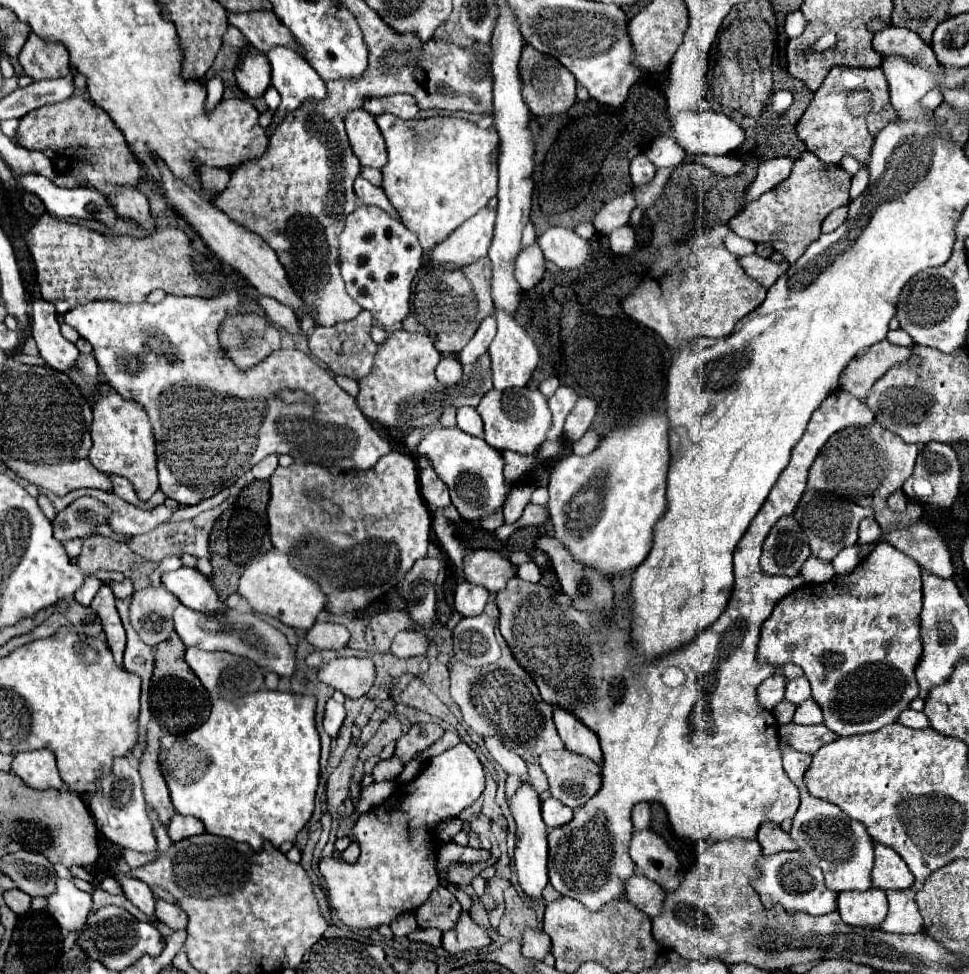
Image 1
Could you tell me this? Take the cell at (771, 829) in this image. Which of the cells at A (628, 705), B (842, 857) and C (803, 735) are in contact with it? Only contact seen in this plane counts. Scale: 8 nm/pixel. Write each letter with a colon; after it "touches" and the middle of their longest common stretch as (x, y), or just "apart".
A: touches (765, 821)
B: touches (793, 840)
C: apart

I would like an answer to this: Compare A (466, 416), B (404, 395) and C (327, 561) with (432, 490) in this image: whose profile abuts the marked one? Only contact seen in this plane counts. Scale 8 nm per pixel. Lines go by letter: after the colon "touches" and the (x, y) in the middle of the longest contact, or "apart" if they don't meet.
A: apart
B: apart
C: touches (421, 493)

